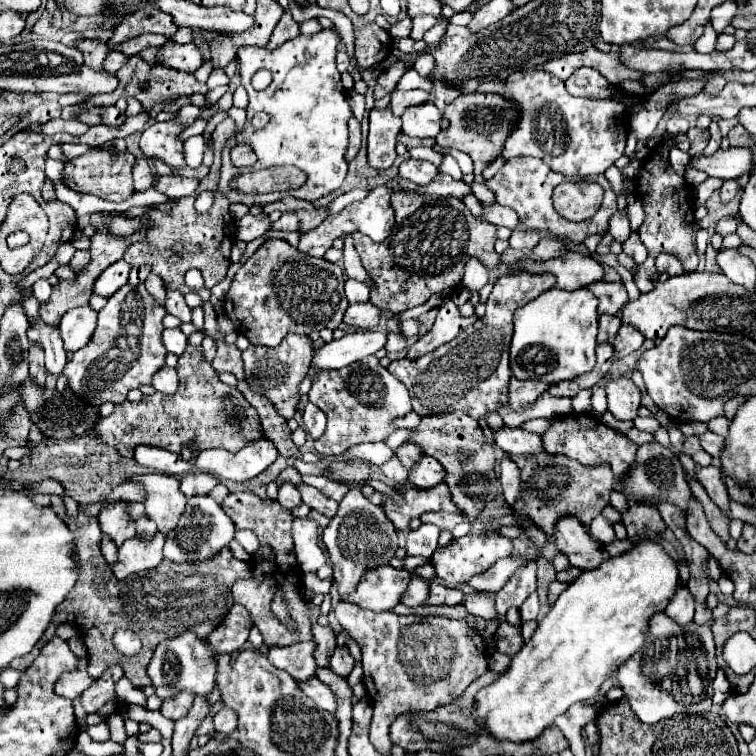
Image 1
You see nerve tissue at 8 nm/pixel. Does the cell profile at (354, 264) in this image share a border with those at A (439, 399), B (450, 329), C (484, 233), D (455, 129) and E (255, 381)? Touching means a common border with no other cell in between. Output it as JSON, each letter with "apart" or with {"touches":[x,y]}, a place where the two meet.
{"A":"apart","B":"apart","C":{"touches":[361,262]},"D":"apart","E":"apart"}

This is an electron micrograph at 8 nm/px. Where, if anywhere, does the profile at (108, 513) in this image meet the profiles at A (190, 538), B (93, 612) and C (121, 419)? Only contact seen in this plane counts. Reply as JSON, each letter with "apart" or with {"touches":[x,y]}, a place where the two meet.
{"A":"apart","B":{"touches":[100,526]},"C":"apart"}

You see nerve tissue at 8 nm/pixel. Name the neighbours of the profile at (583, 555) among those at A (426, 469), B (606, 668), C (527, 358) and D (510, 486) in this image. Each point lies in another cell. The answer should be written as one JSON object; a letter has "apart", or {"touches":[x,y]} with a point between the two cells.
{"A":"apart","B":{"touches":[598,566]},"C":"apart","D":"apart"}

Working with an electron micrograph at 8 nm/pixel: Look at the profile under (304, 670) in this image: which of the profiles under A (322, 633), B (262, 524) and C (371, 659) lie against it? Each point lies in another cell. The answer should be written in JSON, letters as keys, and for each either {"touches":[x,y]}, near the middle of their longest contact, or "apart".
{"A":{"touches":[313,652]},"B":{"touches":[290,644]},"C":"apart"}

